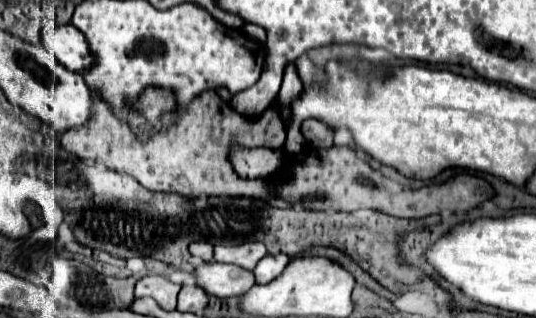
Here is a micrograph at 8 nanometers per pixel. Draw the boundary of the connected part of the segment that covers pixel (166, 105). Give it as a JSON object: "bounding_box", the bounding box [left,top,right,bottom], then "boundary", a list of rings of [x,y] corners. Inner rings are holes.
{"bounding_box":[59,87,287,199],"boundary":[[[147,87],[133,109],[145,117],[149,127],[147,141],[139,141],[129,123],[117,119],[113,107],[95,91],[91,91],[93,105],[91,117],[79,129],[67,129],[59,133],[63,149],[77,155],[79,159],[91,159],[97,163],[105,163],[109,169],[119,173],[129,173],[143,187],[151,191],[165,193],[181,193],[185,197],[197,195],[245,195],[245,197],[261,197],[267,199],[271,195],[269,181],[257,179],[247,181],[239,179],[233,171],[227,155],[229,143],[237,143],[243,147],[269,147],[281,149],[285,143],[287,127],[279,117],[275,107],[269,107],[257,121],[247,121],[243,115],[233,111],[215,91],[199,93],[189,105],[179,105],[173,91],[165,87]],[[173,113],[175,121],[171,127],[163,125],[163,115]]]}

